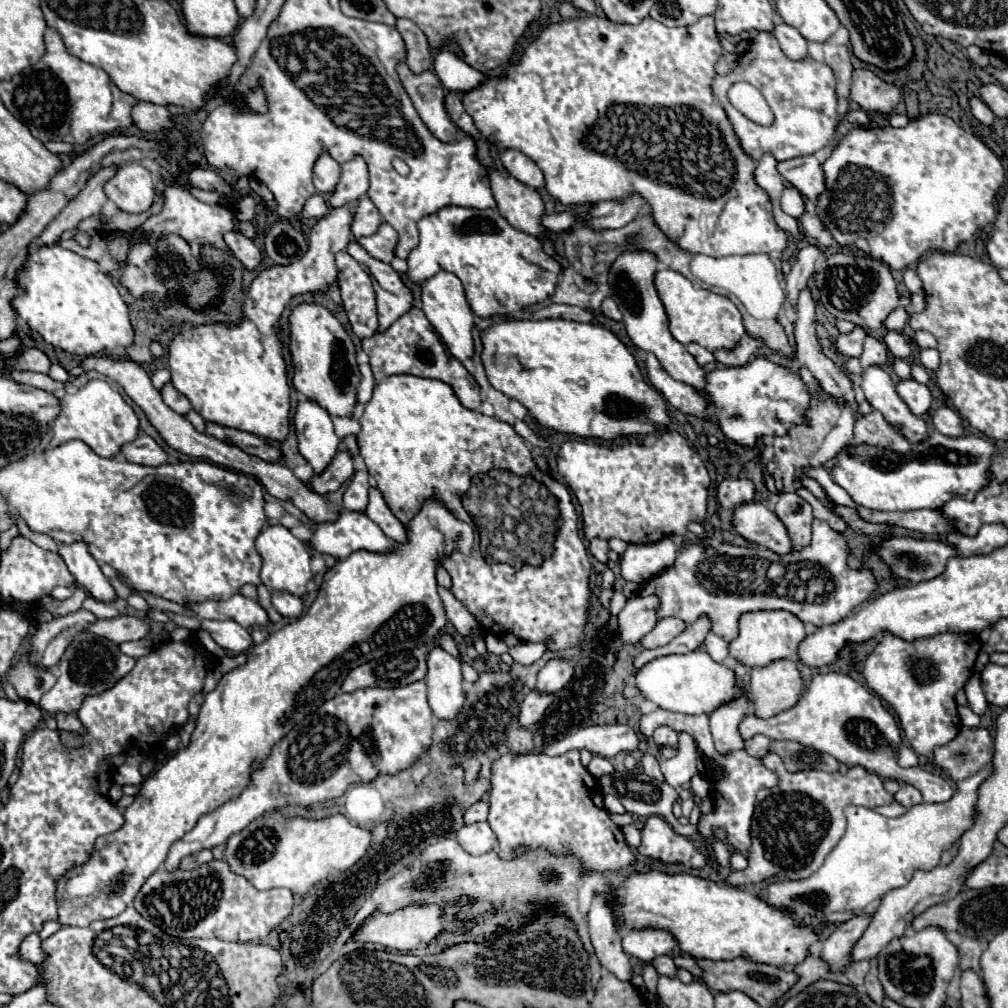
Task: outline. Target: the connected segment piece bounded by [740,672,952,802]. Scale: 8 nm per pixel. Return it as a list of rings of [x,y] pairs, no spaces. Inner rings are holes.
[[[816,674],[800,702],[794,708],[772,718],[758,718],[751,702],[744,720],[740,722],[740,736],[748,740],[754,734],[766,734],[772,740],[794,740],[804,746],[816,748],[818,752],[826,752],[846,766],[862,766],[882,778],[906,782],[922,792],[924,802],[946,802],[952,796],[952,786],[942,776],[926,772],[920,766],[902,768],[898,764],[902,730],[894,714],[872,690],[846,674]]]

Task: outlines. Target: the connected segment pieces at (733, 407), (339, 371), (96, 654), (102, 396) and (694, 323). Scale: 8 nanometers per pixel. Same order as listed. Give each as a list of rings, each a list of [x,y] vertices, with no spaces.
[[[650,352],[646,354],[646,370],[648,370],[648,378],[652,386],[658,392],[662,392],[662,396],[674,408],[678,408],[684,414],[712,418],[728,440],[748,446],[748,448],[752,448],[756,440],[762,436],[786,434],[786,430],[792,424],[802,422],[802,412],[810,404],[810,394],[800,374],[788,368],[782,368],[778,364],[772,364],[764,356],[756,356],[746,366],[740,366],[740,368],[718,368],[718,370],[708,372],[706,392],[712,398],[710,404],[694,388],[670,378],[660,366],[660,362],[656,360],[656,356]]]
[[[300,304],[290,314],[290,352],[294,388],[310,400],[316,400],[330,416],[352,416],[356,408],[356,388],[360,372],[356,364],[356,348],[342,324],[318,304]]]
[[[88,630],[78,632],[72,644],[66,648],[60,668],[56,668],[58,680],[56,684],[42,696],[40,708],[46,710],[48,714],[58,714],[58,712],[78,712],[80,704],[84,702],[84,696],[94,696],[100,694],[108,688],[112,688],[120,678],[124,678],[132,668],[136,660],[132,656],[126,656],[120,652],[118,644],[112,644],[110,640],[104,640],[102,636],[94,636]]]
[[[90,380],[84,388],[80,388],[76,394],[66,394],[62,400],[62,412],[60,416],[54,420],[52,424],[52,446],[60,446],[68,440],[82,440],[86,442],[98,456],[102,458],[114,458],[120,454],[120,448],[132,440],[136,440],[136,436],[140,434],[140,420],[136,416],[136,412],[124,402],[124,398],[104,380]]]
[[[660,270],[654,276],[654,286],[658,290],[658,296],[666,308],[668,322],[670,322],[670,334],[680,344],[696,342],[710,352],[720,348],[732,348],[736,340],[744,334],[744,324],[738,308],[720,294],[714,294],[704,288],[694,288],[694,284],[684,278],[680,272],[674,270]]]

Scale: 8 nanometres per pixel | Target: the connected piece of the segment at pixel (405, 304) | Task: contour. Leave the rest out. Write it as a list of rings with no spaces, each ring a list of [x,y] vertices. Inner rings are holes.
[[[356,240],[348,244],[348,254],[376,280],[376,304],[378,304],[378,322],[380,332],[394,324],[404,312],[408,312],[414,304],[414,296],[410,288],[402,282],[400,274],[386,262],[372,258]]]

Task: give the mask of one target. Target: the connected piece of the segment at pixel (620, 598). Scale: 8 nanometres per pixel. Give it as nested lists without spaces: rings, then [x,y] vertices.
[[[616,588],[614,590],[614,594],[612,594],[612,600],[610,600],[610,606],[608,606],[608,612],[612,614],[612,616],[616,616],[622,608],[624,608],[624,604],[626,604],[626,596],[624,596],[624,592],[620,590],[620,588]]]

